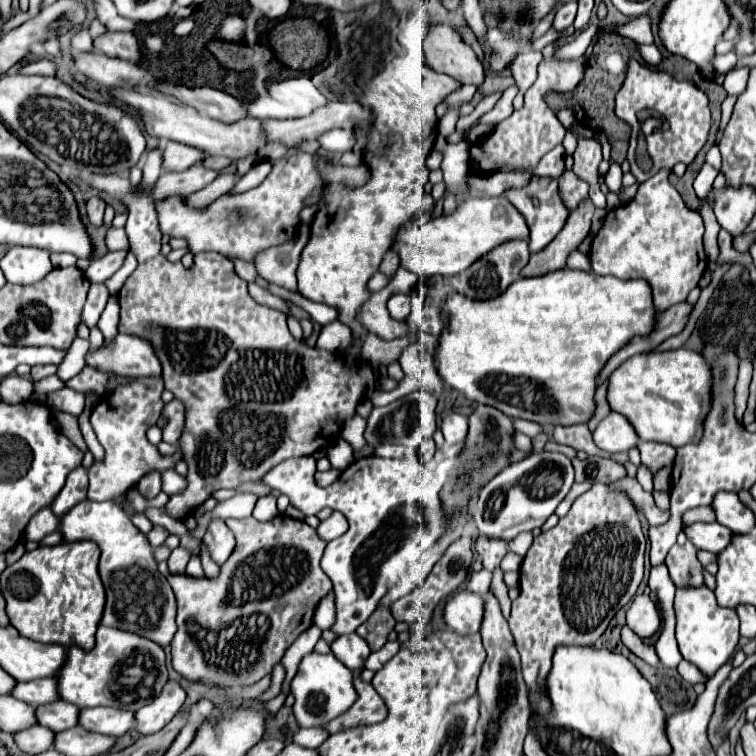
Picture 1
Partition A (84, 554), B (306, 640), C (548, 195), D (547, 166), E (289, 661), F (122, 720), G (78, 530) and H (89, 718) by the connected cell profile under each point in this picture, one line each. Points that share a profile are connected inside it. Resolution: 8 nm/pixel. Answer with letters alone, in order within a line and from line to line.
A
B E
C
D
F H
G

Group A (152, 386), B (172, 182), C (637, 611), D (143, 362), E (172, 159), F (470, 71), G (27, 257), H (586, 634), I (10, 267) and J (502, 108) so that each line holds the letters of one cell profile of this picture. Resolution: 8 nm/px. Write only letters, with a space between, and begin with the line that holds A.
A
B
C
D
E
F
G I
H
J

